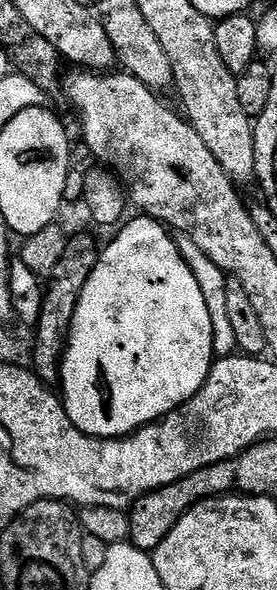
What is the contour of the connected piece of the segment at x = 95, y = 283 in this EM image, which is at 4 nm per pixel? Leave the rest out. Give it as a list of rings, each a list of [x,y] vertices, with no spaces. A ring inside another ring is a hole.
[[[150,217],[120,226],[114,238],[102,248],[96,267],[80,293],[63,354],[61,398],[73,425],[95,439],[132,435],[193,398],[207,380],[215,358],[209,308],[172,232]]]

